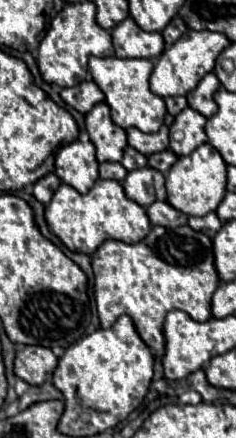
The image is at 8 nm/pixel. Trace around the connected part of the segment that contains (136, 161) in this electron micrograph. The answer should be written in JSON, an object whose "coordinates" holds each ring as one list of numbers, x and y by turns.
{"coordinates":[[126,147,124,149,124,157,120,161,124,165,126,171,132,171,132,169,138,169,138,167,144,167,146,165,146,157,142,153,138,153,136,149,132,147]]}

